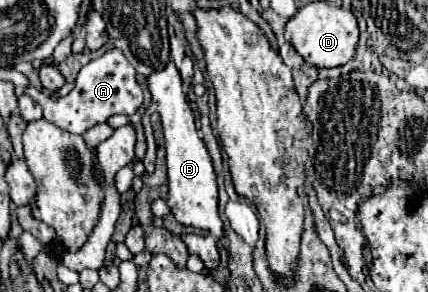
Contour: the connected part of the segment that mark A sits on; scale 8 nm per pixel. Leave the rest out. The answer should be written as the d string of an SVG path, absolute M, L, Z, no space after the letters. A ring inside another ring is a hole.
M117 48L105 52L101 58L91 60L87 66L83 66L75 80L75 88L67 96L51 98L49 92L39 92L33 86L29 86L25 94L29 94L37 100L37 104L41 104L45 120L79 136L83 136L95 124L107 122L115 114L135 114L143 104L143 90L135 80L135 68L125 60L123 52Z

